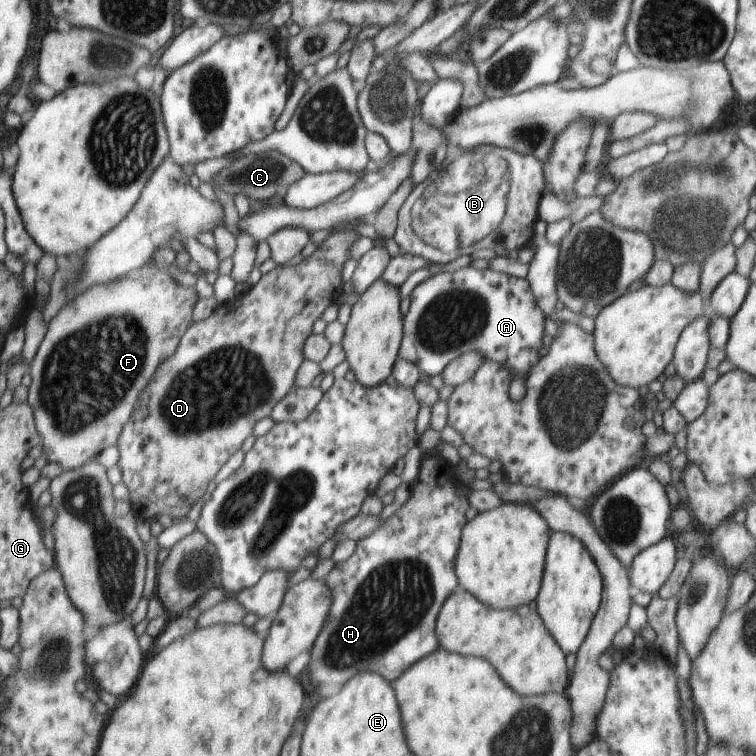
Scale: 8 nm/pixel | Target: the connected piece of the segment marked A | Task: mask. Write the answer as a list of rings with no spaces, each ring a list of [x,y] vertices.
[[[467,266],[455,272],[440,272],[417,284],[411,292],[409,310],[403,318],[402,347],[399,357],[415,364],[418,372],[433,377],[440,374],[445,362],[458,359],[471,351],[480,353],[484,361],[498,363],[510,374],[509,396],[519,401],[526,396],[526,377],[530,369],[540,360],[539,348],[543,342],[542,310],[526,279],[516,278],[487,268]]]

